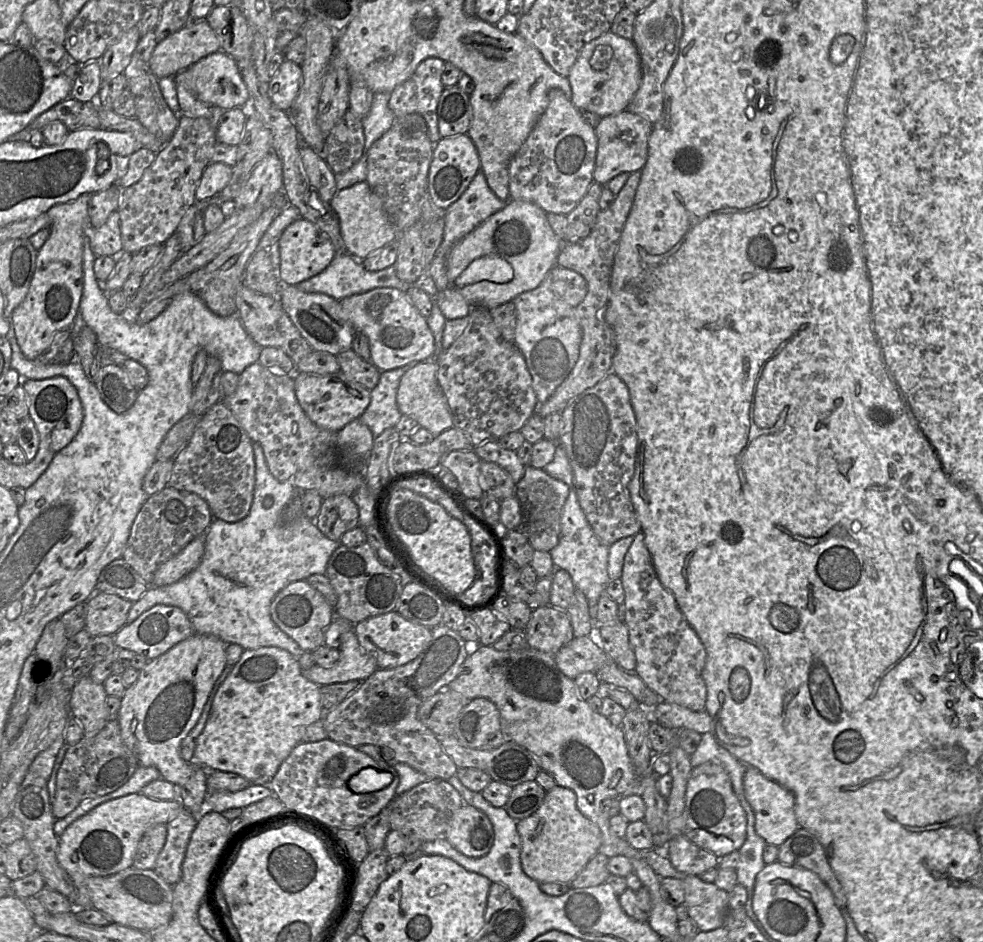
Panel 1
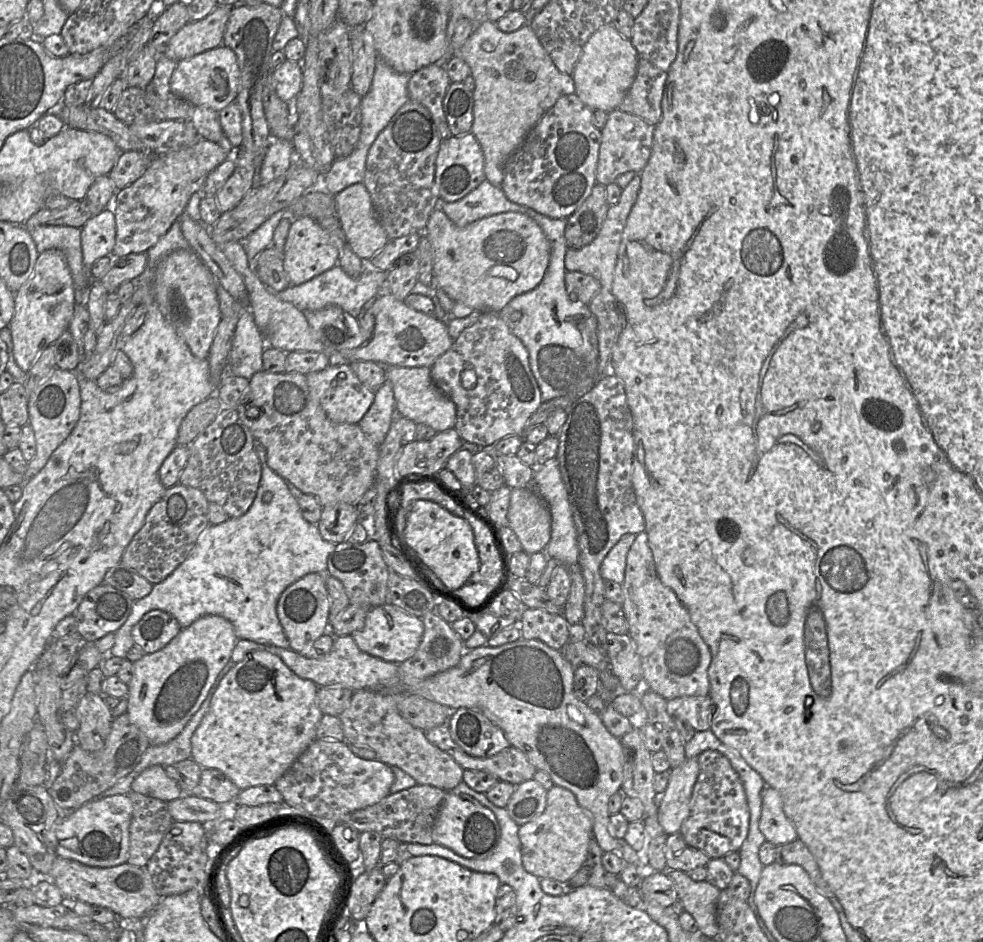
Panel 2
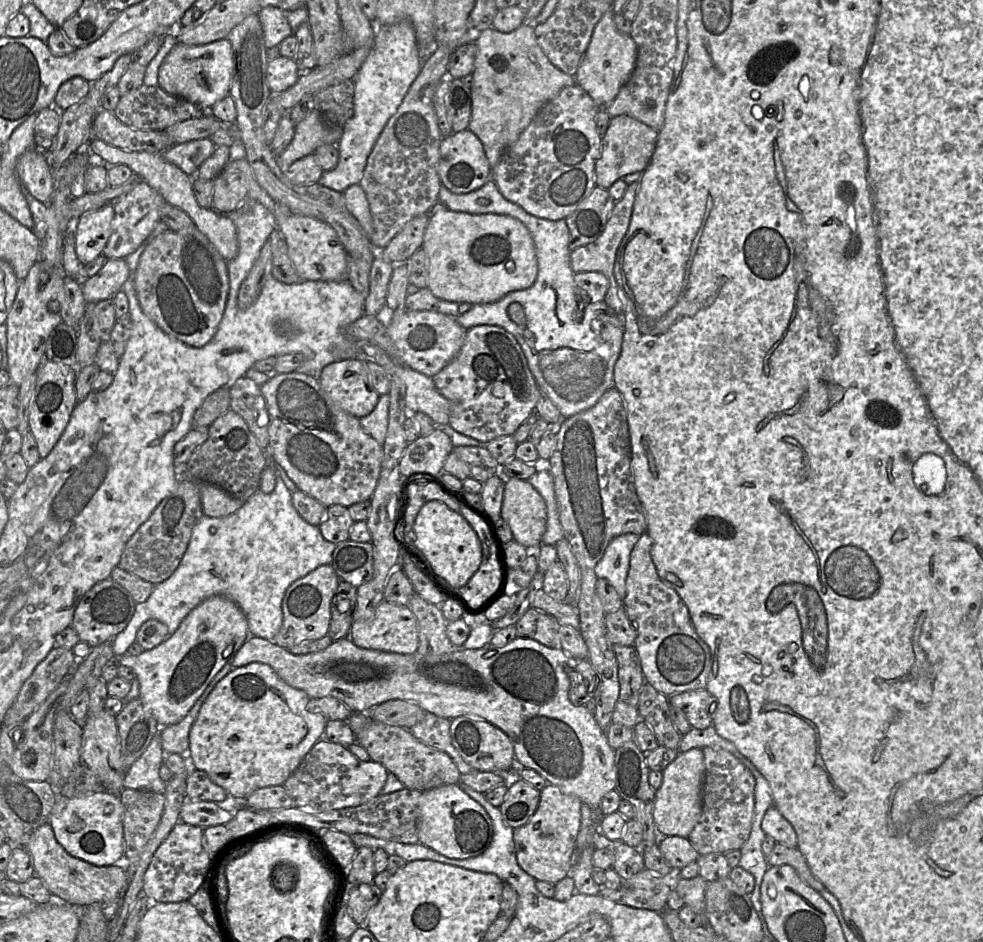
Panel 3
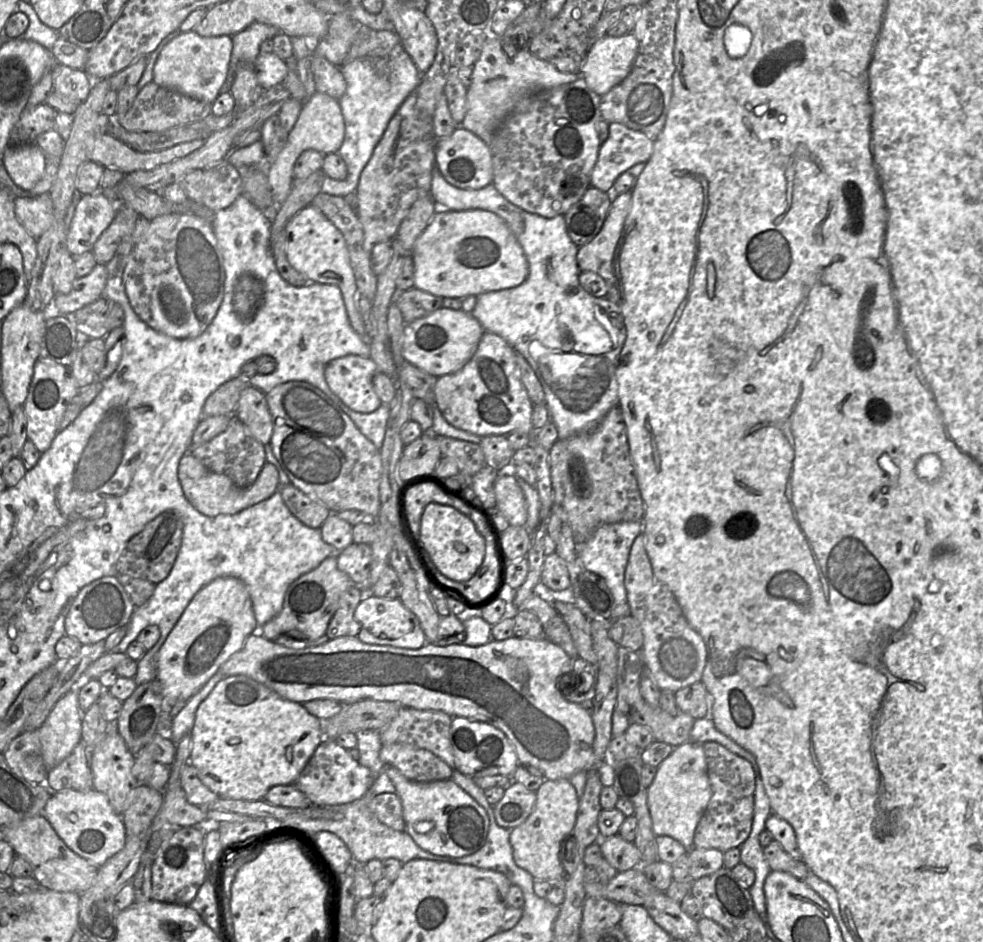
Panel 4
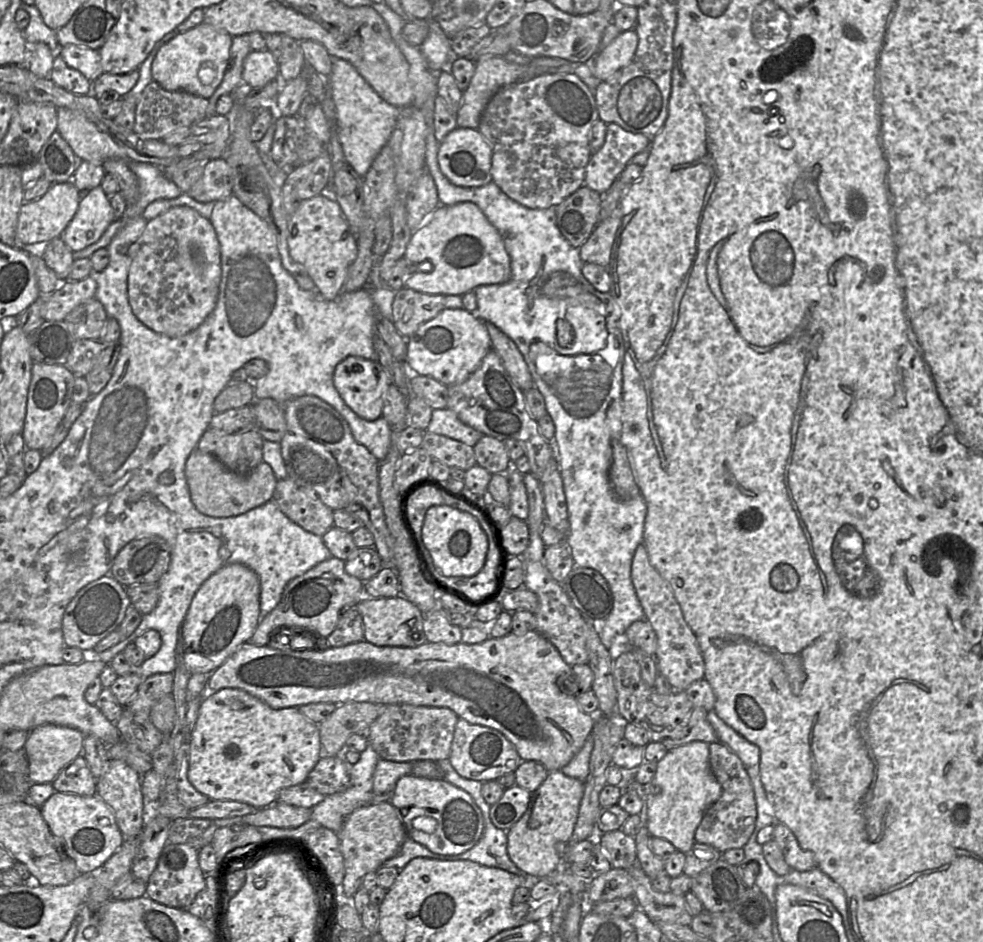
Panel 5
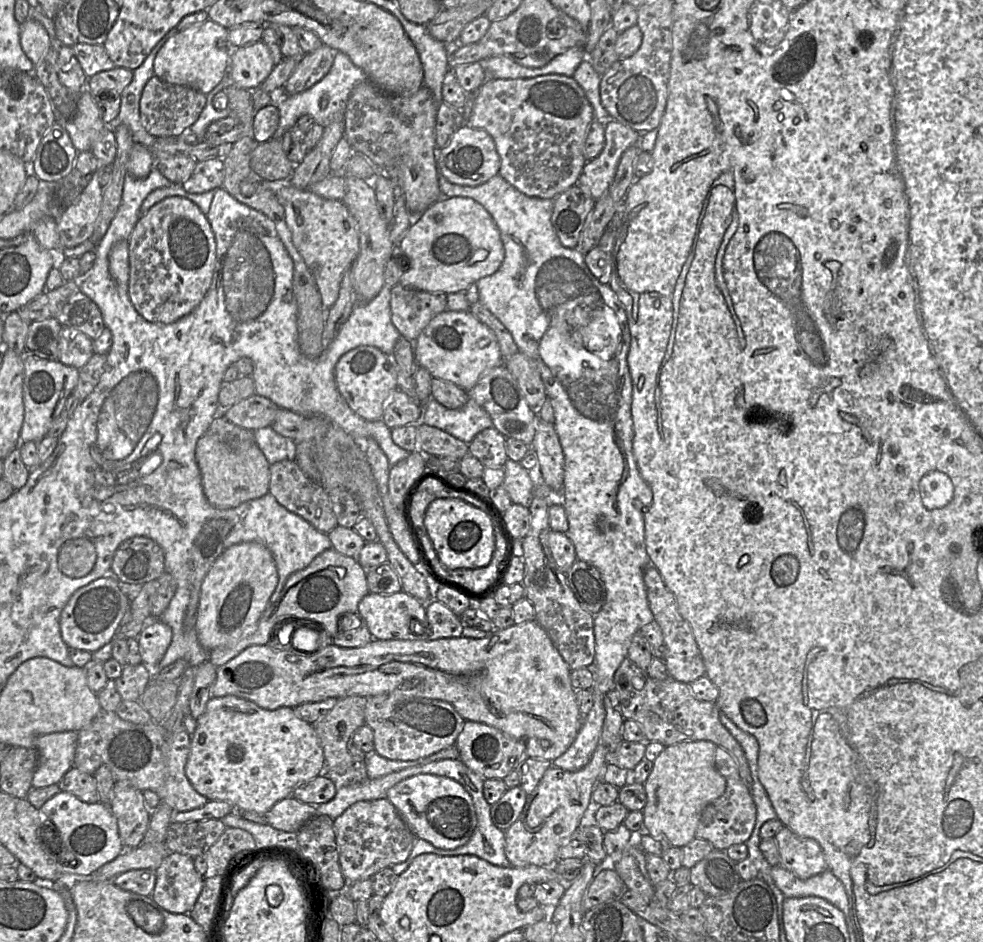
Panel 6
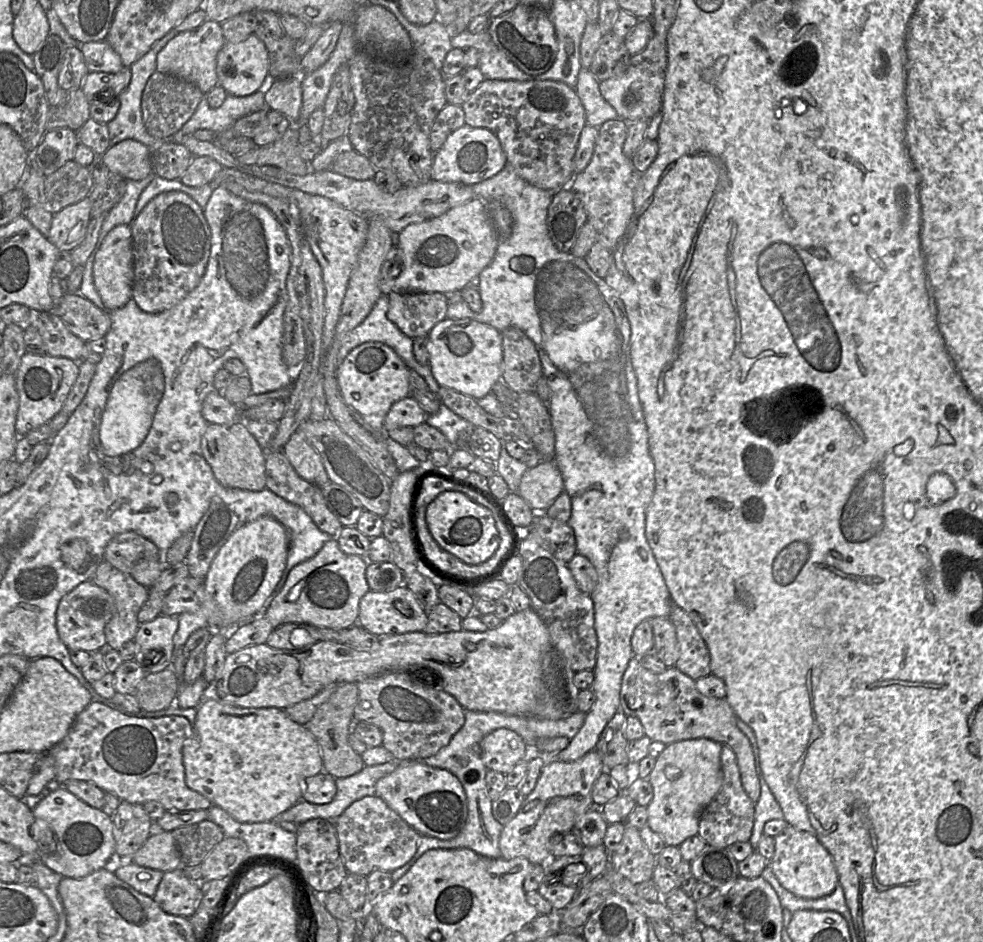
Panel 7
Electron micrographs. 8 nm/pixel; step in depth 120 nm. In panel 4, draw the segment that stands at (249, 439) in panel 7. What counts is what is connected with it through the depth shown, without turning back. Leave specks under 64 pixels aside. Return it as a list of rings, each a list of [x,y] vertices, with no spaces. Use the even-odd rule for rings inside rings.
[[[191,453],[185,454],[180,459],[178,479],[186,499],[196,510],[205,516],[238,513],[247,507],[270,498],[276,490],[283,488],[279,483],[277,469],[267,461],[255,482],[249,487],[241,488],[236,486],[227,476],[214,473],[207,469]]]

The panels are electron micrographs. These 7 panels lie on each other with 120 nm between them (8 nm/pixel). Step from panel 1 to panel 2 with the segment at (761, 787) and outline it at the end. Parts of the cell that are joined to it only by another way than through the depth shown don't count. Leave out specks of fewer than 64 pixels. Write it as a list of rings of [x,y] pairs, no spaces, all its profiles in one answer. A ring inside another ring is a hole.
[[[768,785],[762,791],[760,830],[766,840],[776,846],[798,838],[796,827],[784,812],[780,793]]]

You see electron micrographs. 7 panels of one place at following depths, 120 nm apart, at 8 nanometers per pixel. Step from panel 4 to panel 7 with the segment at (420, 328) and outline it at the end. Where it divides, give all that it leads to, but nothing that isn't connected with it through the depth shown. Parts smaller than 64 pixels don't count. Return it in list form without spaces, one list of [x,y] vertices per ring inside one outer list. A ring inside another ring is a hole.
[[[446,318],[436,324],[429,332],[427,351],[430,358],[430,368],[440,387],[451,388],[475,400],[479,400],[488,395],[493,385],[502,379],[502,333],[490,325],[467,318]]]

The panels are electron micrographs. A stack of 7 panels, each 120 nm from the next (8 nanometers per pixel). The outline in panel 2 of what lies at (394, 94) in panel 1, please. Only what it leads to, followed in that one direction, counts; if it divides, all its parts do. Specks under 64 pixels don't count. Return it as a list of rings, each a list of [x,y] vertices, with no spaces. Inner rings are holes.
[[[432,64],[410,75],[407,87],[409,99],[423,105],[431,113],[442,140],[452,136],[443,111],[443,99],[450,83],[444,64]]]

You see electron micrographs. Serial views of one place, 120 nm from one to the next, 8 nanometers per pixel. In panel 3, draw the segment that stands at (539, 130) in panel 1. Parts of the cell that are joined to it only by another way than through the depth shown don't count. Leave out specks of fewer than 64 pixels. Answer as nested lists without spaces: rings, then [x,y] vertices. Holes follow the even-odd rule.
[[[579,85],[563,88],[536,114],[518,139],[503,153],[492,168],[491,179],[505,199],[526,212],[547,220],[566,219],[596,186],[595,164],[601,152],[601,138],[595,125],[600,106]]]

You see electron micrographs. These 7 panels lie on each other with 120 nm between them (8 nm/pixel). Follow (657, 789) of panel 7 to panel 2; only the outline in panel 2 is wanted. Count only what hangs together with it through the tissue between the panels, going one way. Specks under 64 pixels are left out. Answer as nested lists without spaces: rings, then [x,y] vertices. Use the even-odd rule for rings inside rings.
[[[698,757],[670,769],[668,786],[659,796],[658,806],[658,820],[668,835],[679,832],[690,815],[690,800],[698,775]]]

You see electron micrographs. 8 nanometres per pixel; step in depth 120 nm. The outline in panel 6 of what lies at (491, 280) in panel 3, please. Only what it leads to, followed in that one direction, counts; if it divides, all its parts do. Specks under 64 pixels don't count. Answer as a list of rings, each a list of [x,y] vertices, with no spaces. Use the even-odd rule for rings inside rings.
[[[441,197],[422,214],[415,216],[398,247],[409,260],[409,268],[402,274],[399,284],[431,293],[466,293],[471,284],[494,274],[505,257],[500,231],[493,217],[480,203],[468,197]]]

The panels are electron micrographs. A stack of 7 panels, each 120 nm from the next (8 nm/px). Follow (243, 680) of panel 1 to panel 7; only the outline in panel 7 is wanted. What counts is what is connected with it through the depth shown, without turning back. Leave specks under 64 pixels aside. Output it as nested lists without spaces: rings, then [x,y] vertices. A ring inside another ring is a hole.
[[[203,700],[182,754],[187,786],[245,823],[277,821],[284,811],[302,800],[305,783],[324,772],[320,746],[313,734],[279,708],[245,708]]]

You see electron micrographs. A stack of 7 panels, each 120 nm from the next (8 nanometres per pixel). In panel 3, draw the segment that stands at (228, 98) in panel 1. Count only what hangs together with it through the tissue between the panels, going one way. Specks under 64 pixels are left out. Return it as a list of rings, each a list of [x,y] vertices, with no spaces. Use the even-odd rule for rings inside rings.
[[[228,39],[198,46],[177,42],[159,68],[158,86],[170,95],[184,98],[204,110],[209,110],[229,95],[233,71],[233,50]]]

